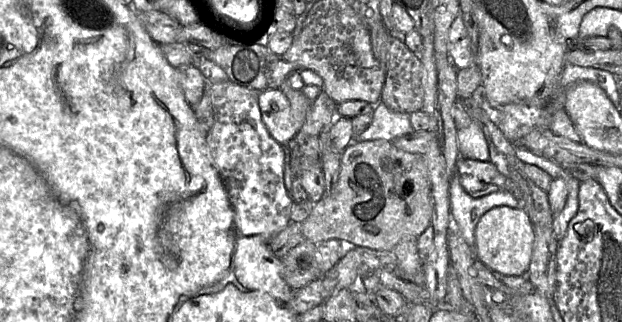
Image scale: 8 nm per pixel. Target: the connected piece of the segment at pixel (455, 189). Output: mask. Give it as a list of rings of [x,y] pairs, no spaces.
[[[456,175],[449,184],[449,204],[455,227],[472,248],[475,245],[477,224],[485,213],[501,206],[521,209],[517,199],[506,190],[496,191],[482,197],[472,197],[461,186]]]

